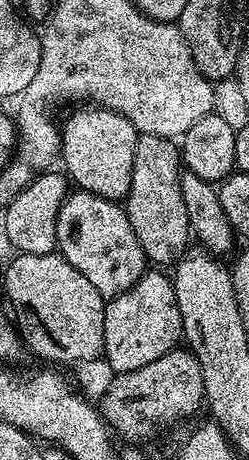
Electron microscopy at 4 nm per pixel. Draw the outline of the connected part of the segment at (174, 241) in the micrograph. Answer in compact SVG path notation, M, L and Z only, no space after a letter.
M139 135L137 152L133 152L133 180L129 184L125 209L148 263L163 268L170 267L188 253L187 241L190 243L193 238L179 183L180 173L181 150L172 139Z

